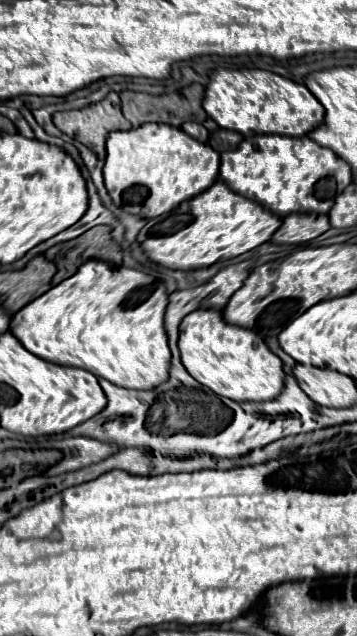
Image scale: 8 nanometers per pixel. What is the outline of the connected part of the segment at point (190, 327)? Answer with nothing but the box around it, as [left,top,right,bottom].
[181,309,283,401]

